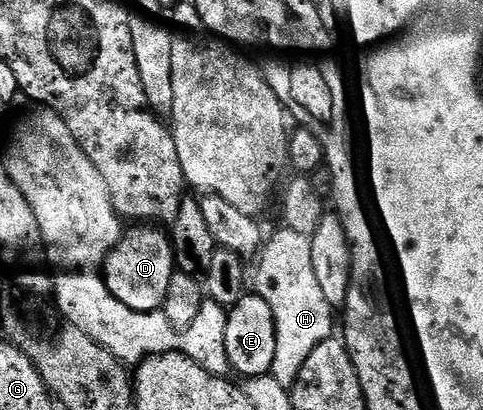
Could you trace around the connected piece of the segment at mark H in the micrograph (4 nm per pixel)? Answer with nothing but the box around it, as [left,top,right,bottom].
[253,226,336,390]

